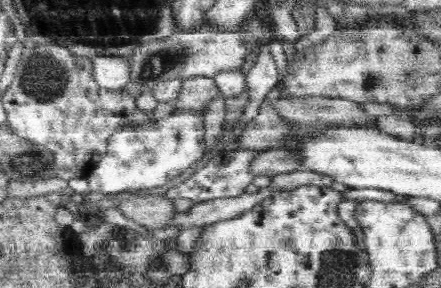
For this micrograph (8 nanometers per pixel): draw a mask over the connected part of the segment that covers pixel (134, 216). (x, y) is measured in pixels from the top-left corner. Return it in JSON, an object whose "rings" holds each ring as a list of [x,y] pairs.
{"rings":[[[151,194],[142,198],[136,195],[126,197],[118,207],[129,220],[149,231],[171,225],[178,213],[172,199]]]}

